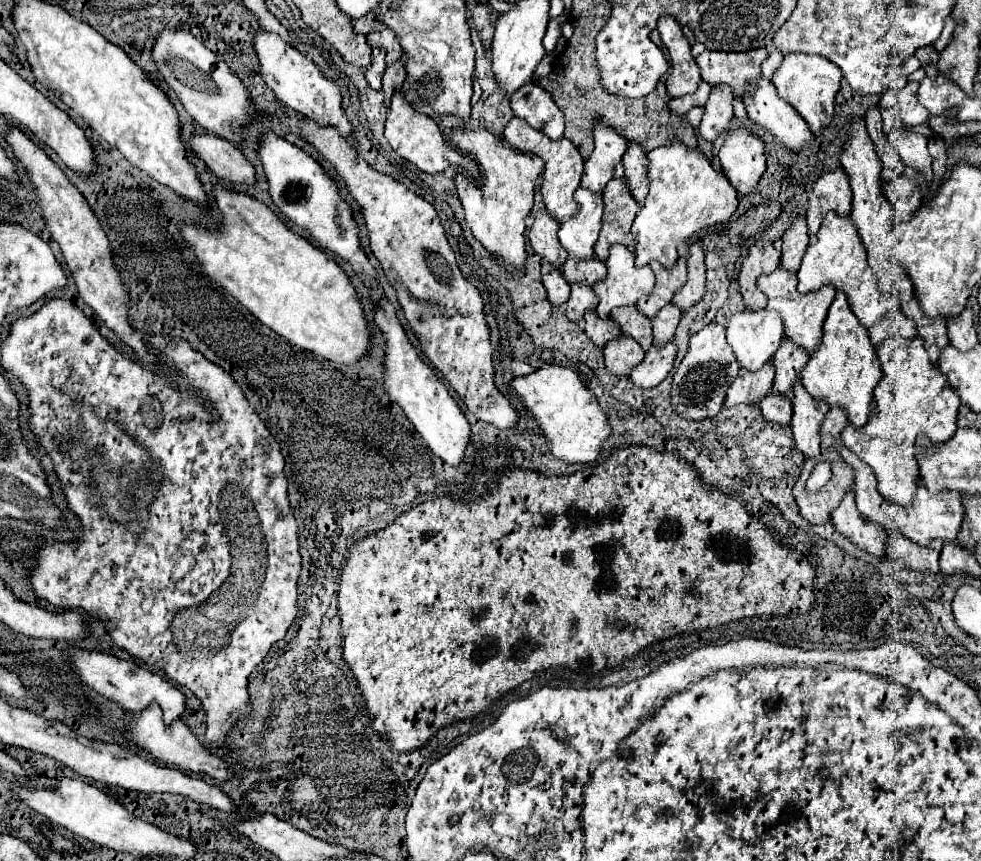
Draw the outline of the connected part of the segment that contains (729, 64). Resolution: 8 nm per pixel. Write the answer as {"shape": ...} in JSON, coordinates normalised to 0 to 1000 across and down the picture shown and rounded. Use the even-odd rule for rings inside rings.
{"shape":[[[768,57],[759,62],[717,59],[710,66],[710,75],[717,94],[729,99],[743,99],[749,110],[759,113],[766,108],[770,92],[776,87],[776,71],[782,66],[782,57]]]}

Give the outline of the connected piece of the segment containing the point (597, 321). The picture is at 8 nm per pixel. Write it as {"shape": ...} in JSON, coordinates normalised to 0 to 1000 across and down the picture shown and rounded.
{"shape":[[[596,361],[594,373],[596,373],[596,384],[598,384],[598,389],[600,389],[600,391],[604,394],[604,398],[609,398],[611,403],[615,403],[617,398],[621,398],[623,394],[627,394],[627,391],[633,389],[631,377],[629,377],[623,368],[613,370],[607,361]]]}

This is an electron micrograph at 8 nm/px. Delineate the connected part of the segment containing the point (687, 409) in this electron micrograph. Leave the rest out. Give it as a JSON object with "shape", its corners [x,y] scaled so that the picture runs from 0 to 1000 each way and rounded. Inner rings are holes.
{"shape":[[[731,375],[719,377],[713,387],[708,387],[702,396],[702,408],[696,415],[684,449],[684,470],[686,475],[706,489],[715,489],[721,484],[729,484],[733,480],[735,468],[739,466],[739,454],[745,447],[753,431],[753,422],[747,412],[747,405],[739,396],[739,380]]]}

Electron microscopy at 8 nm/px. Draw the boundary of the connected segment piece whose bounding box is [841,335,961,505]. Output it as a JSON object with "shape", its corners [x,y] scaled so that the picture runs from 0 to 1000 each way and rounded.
{"shape":[[[908,389],[904,391],[896,403],[894,403],[894,417],[898,422],[900,429],[900,438],[896,443],[896,447],[892,449],[892,473],[884,487],[884,491],[880,496],[867,496],[863,494],[857,501],[857,510],[859,517],[865,519],[878,535],[882,535],[890,547],[892,554],[896,559],[896,573],[906,580],[906,582],[914,582],[914,584],[929,584],[931,575],[933,575],[933,566],[935,566],[935,521],[933,521],[933,510],[935,503],[945,503],[945,508],[957,517],[965,510],[969,510],[969,505],[976,501],[976,480],[980,473],[980,463],[976,459],[976,454],[969,452],[965,438],[949,422],[943,403],[941,403],[941,391],[931,391],[925,394],[920,389]]]}

